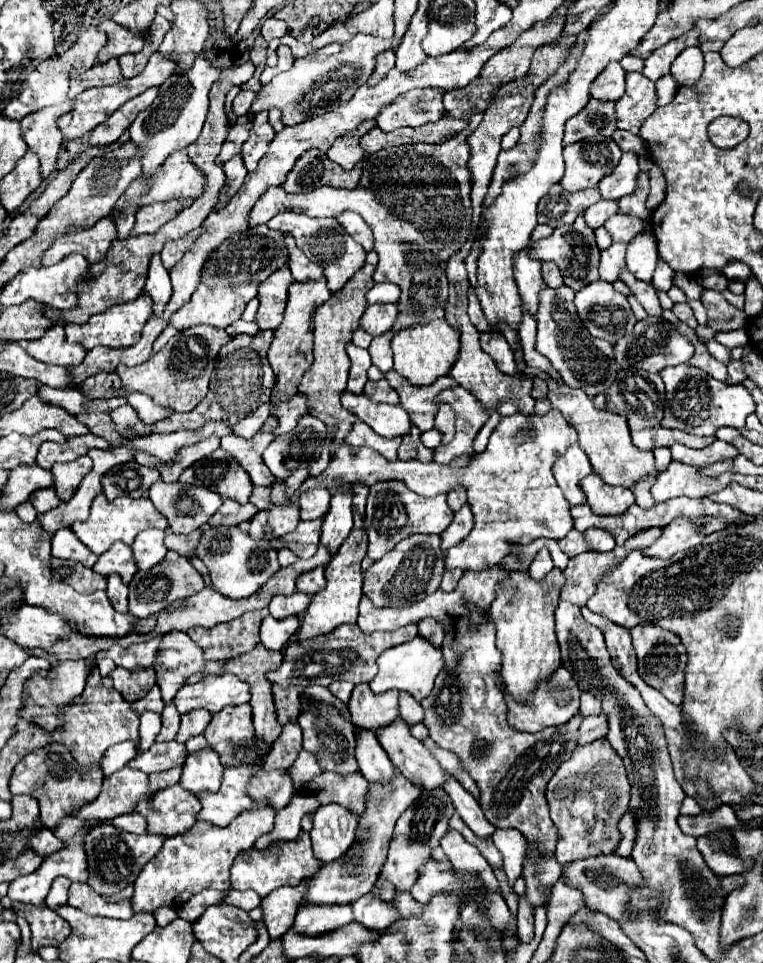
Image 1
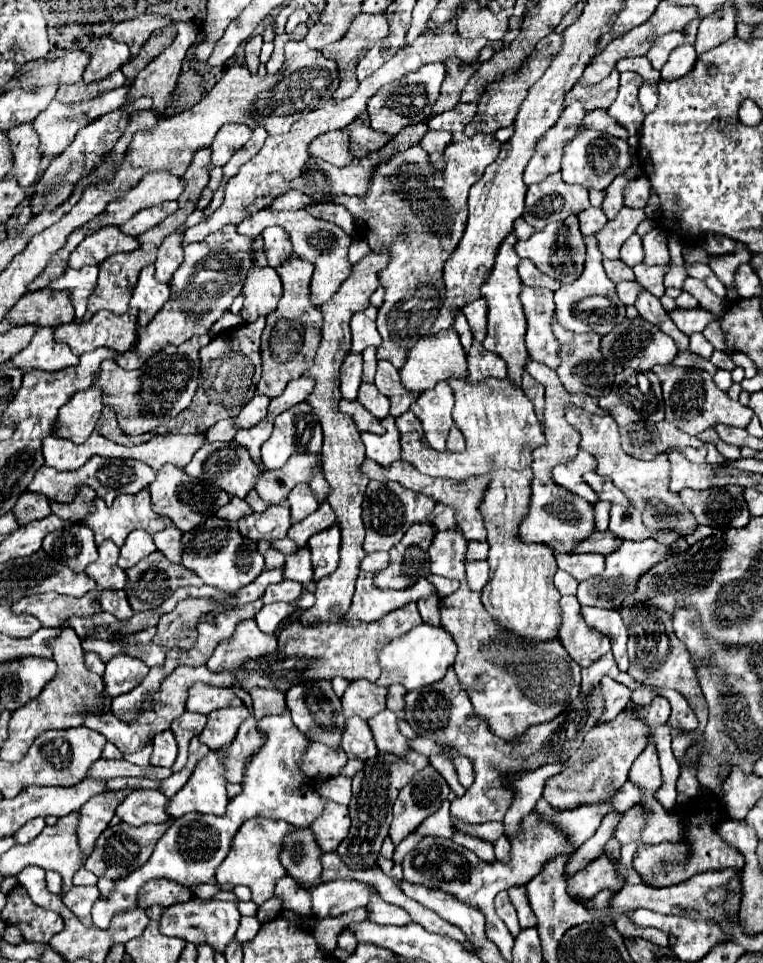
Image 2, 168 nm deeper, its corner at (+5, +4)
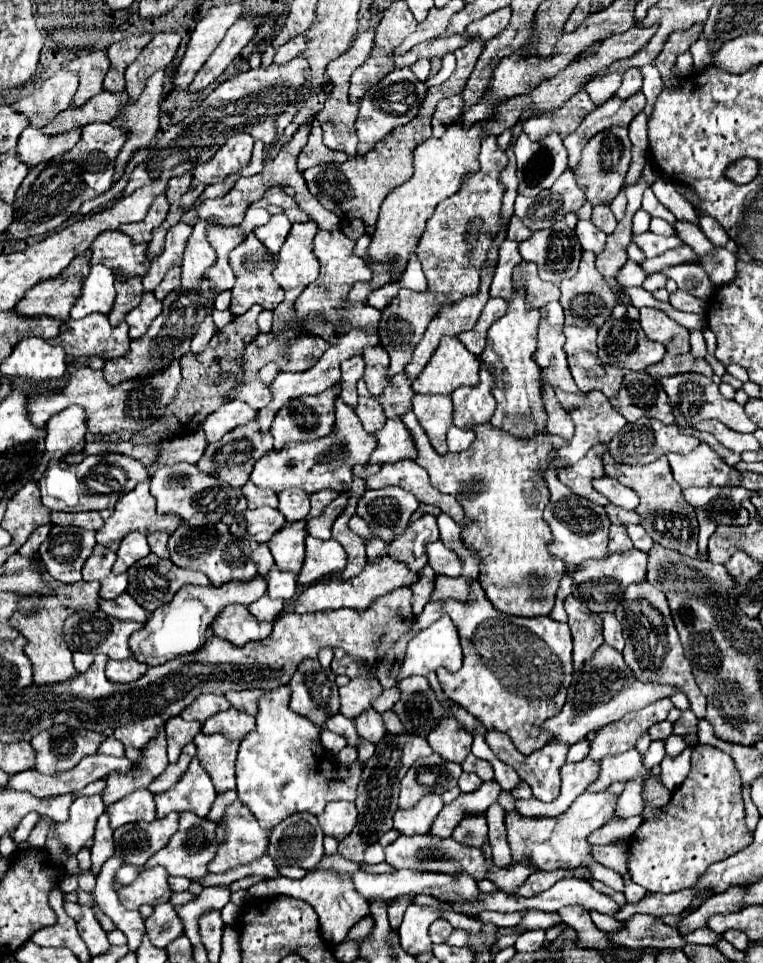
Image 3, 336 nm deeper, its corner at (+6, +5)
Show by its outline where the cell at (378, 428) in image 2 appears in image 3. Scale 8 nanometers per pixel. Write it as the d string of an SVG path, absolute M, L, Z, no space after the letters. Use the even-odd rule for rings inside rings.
M336 398L334 412L336 412L336 432L332 432L326 438L310 442L286 444L286 448L282 448L280 452L272 450L268 456L264 456L264 460L258 460L254 464L250 480L258 488L270 488L276 494L286 488L302 488L308 494L322 488L344 492L352 482L352 468L356 464L368 462L370 452L374 450L376 444L376 436L364 430L362 422L358 422L354 408L344 404L340 398Z

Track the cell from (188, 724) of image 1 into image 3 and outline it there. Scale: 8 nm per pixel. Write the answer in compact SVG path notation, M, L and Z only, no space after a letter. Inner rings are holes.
M180 716L166 722L166 740L168 740L168 760L174 764L182 752L182 748L194 740L194 736L200 732L202 724L198 722L186 722Z

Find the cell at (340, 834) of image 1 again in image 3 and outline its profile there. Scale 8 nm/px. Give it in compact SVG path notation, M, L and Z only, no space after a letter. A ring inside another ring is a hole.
M330 802L318 816L318 822L326 836L332 836L340 842L350 832L350 828L354 828L356 816L358 812L354 808L354 802Z

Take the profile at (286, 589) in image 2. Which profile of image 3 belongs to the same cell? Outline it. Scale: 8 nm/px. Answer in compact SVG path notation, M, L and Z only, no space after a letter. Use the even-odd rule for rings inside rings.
M272 568L268 576L268 596L290 600L296 594L296 586L298 586L296 578L298 576L292 572L282 572L278 568Z

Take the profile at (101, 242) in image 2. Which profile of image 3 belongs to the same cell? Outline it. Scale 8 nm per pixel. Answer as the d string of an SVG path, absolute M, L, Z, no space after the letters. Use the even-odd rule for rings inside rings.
M104 230L98 234L90 246L90 264L104 264L108 268L120 268L122 270L122 280L130 276L146 276L150 264L142 264L142 256L146 256L146 244L136 244L130 236L122 234L120 230Z

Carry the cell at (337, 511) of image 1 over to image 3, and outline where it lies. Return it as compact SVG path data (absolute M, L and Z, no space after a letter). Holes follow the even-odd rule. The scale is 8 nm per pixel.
M314 536L306 538L306 562L302 572L298 574L298 584L310 586L326 576L340 574L346 566L344 548L330 540L318 540Z

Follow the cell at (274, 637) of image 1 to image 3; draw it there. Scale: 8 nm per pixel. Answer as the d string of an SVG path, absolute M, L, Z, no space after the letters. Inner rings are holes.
M262 596L260 600L256 600L256 602L252 602L250 606L248 606L248 610L256 616L256 620L260 620L260 622L274 622L278 616L280 616L280 612L282 612L282 600L270 600L268 596Z

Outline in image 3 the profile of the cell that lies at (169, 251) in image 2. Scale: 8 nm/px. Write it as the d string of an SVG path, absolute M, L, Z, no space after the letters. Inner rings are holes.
M172 266L172 268L166 272L164 280L156 286L154 296L158 296L160 300L164 300L166 292L172 292L174 288L178 288L178 284L180 284L180 270L182 270L182 266Z

